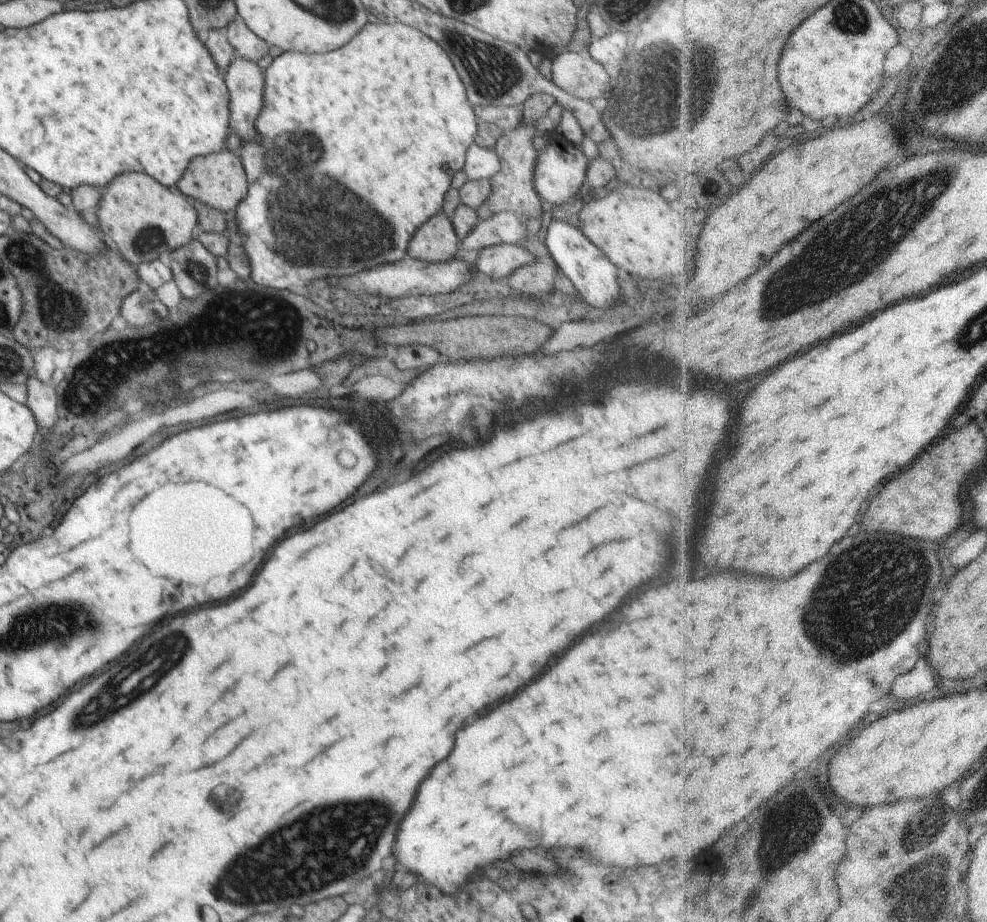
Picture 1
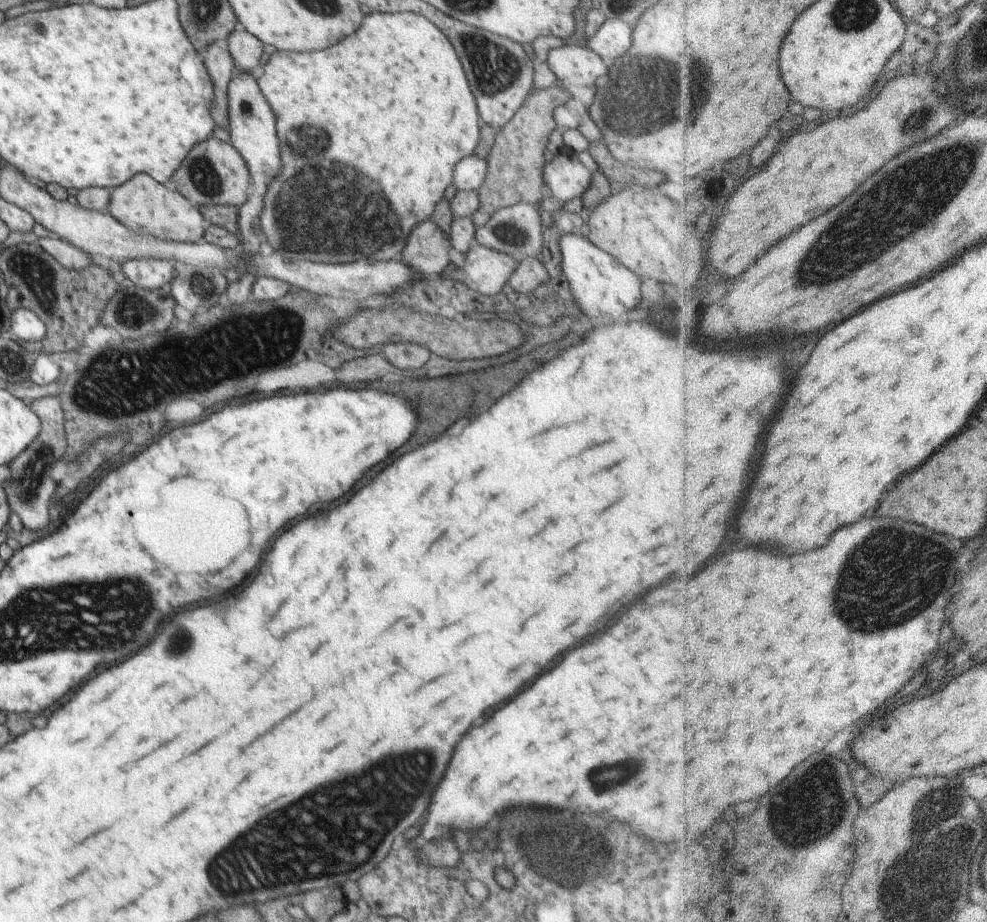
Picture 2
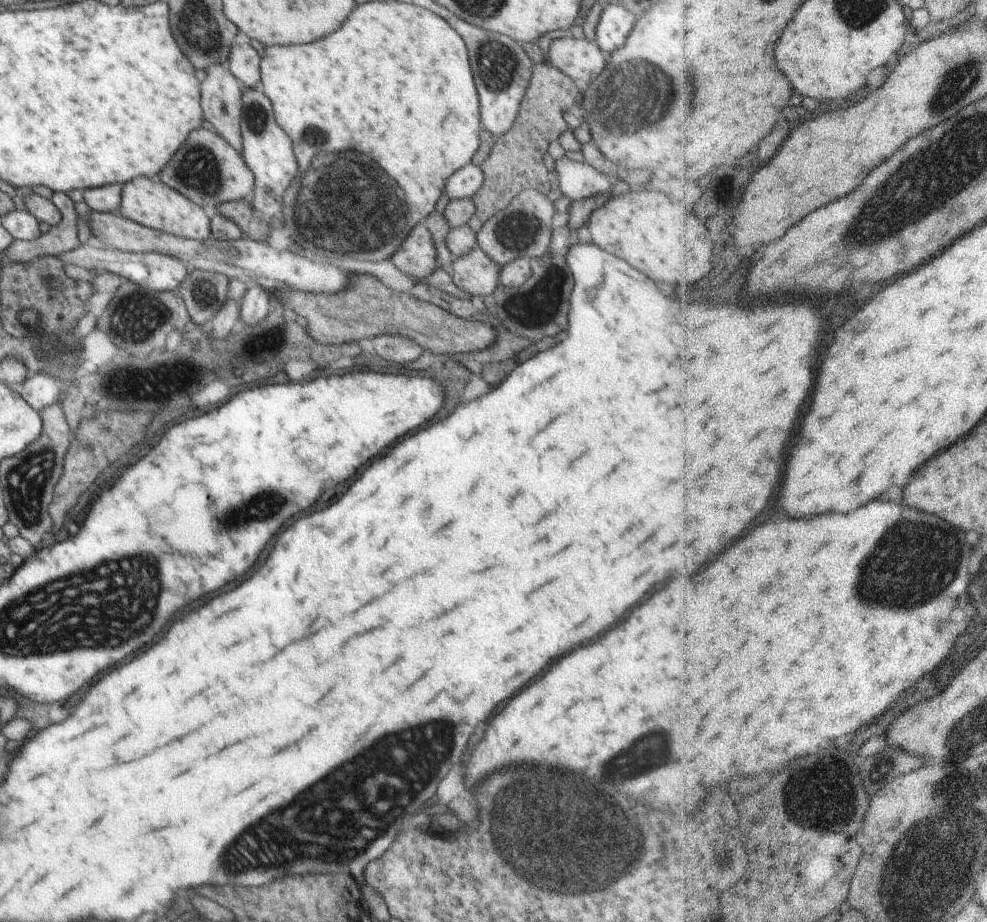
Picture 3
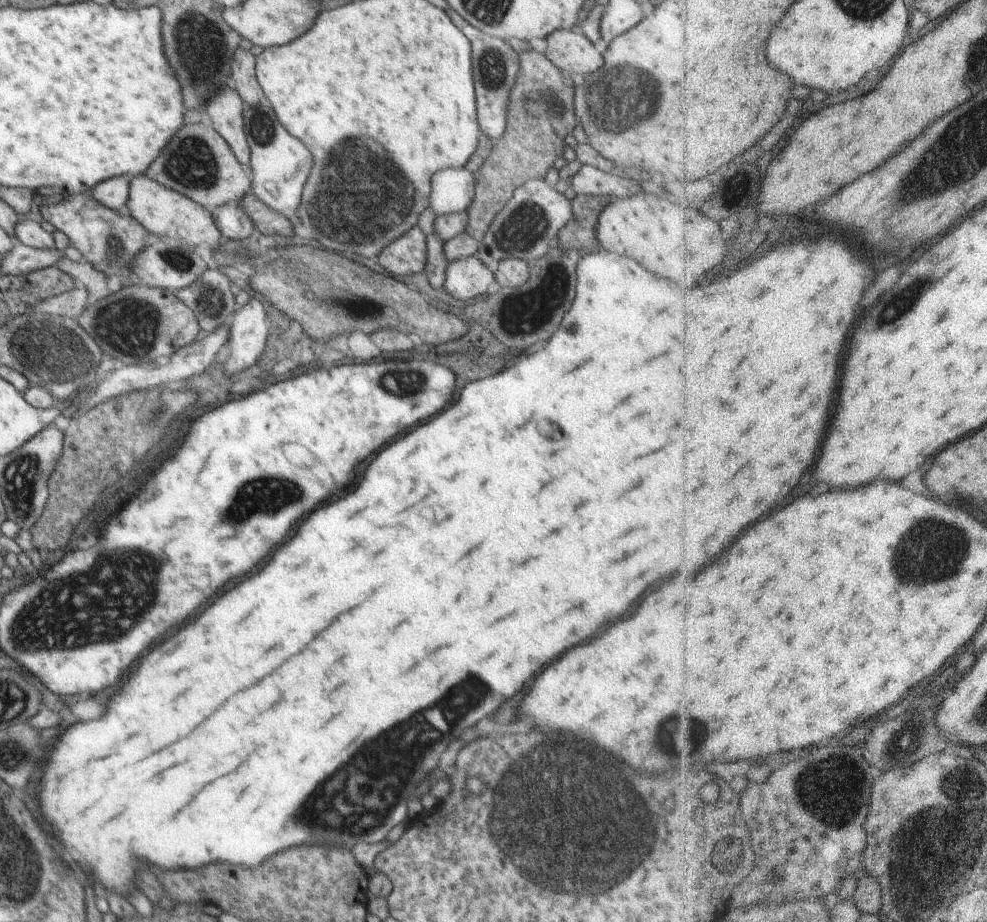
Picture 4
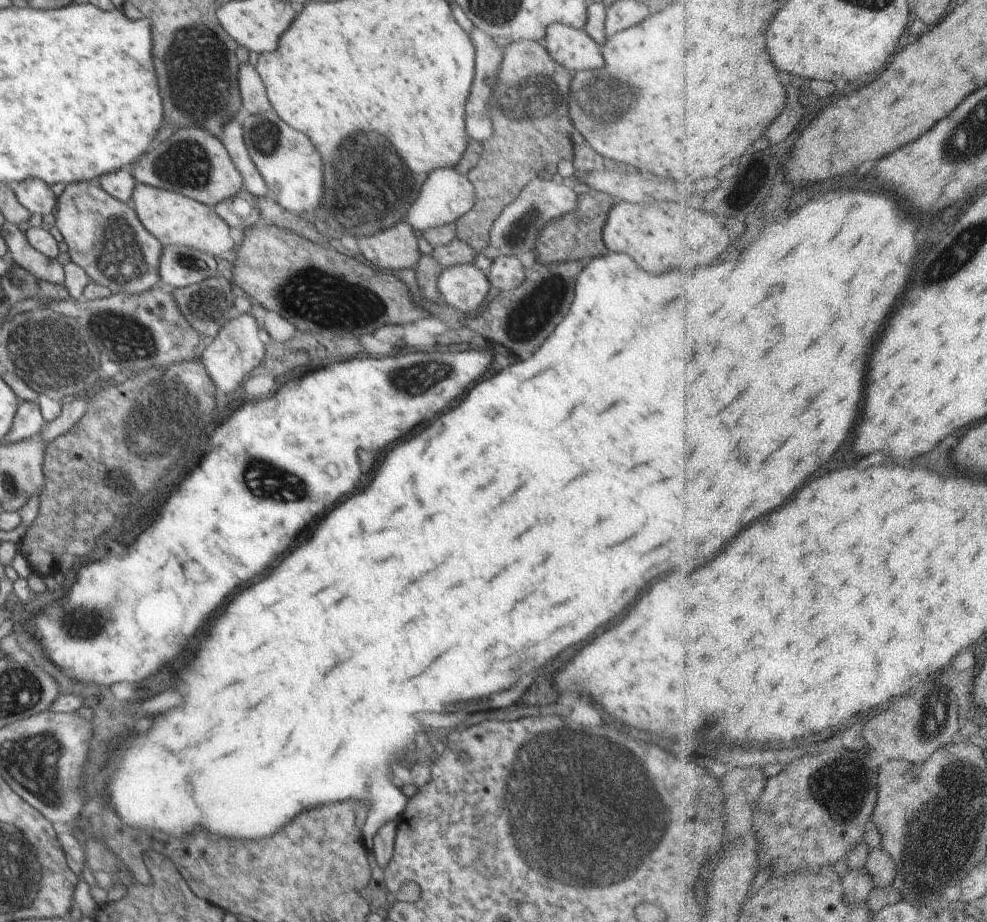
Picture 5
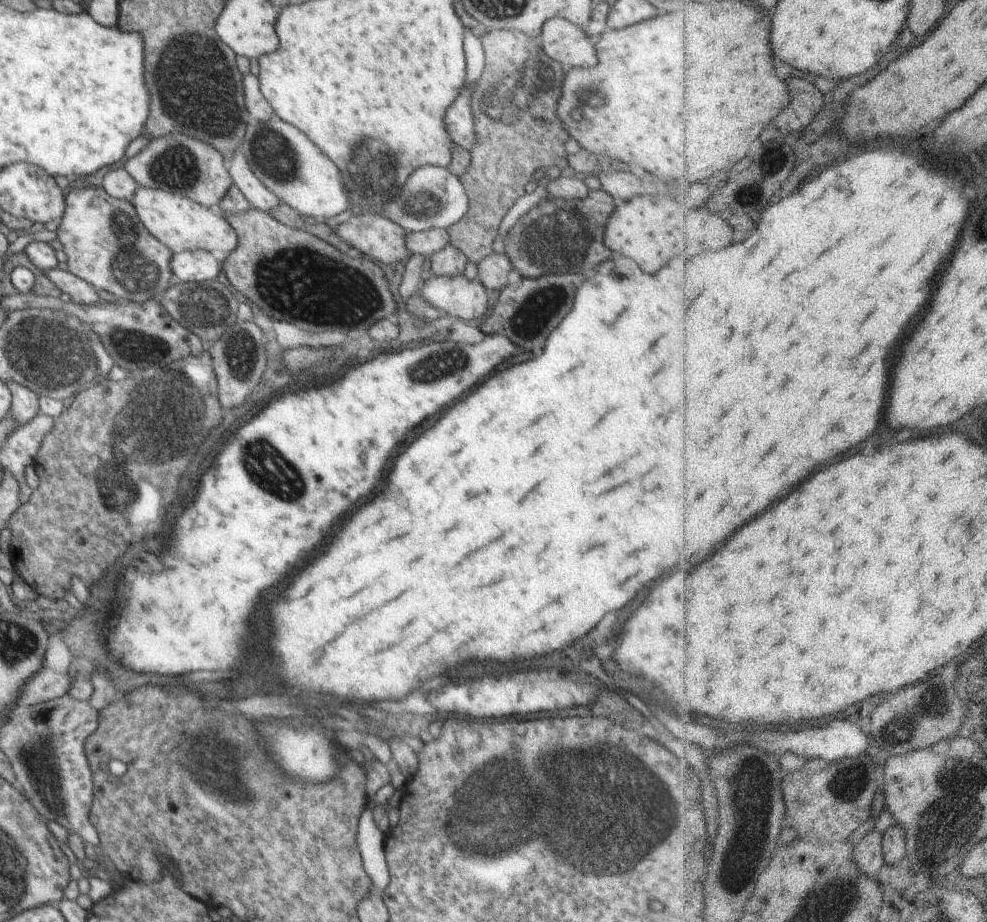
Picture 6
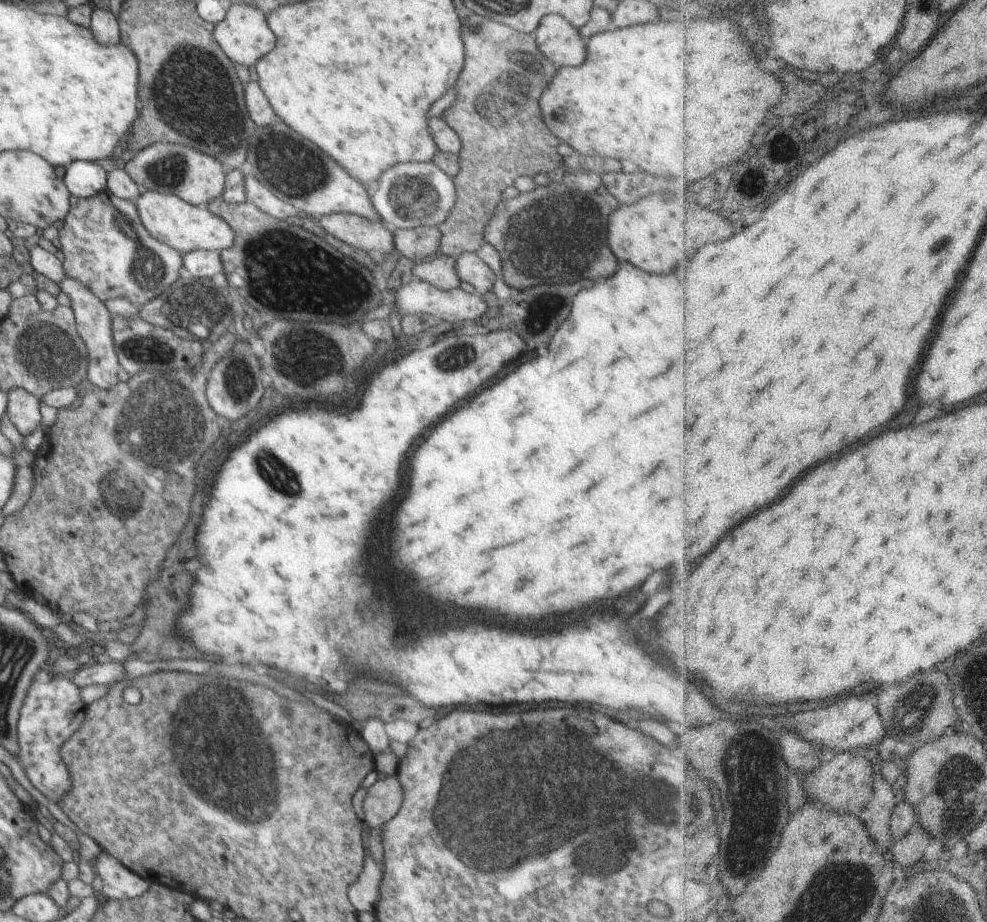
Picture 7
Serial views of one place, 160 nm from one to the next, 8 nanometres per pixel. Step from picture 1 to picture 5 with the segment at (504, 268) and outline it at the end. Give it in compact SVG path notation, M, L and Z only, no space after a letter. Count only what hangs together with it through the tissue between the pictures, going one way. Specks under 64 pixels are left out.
M475 262L446 267L437 281L442 301L466 314L482 304L491 286L486 273Z

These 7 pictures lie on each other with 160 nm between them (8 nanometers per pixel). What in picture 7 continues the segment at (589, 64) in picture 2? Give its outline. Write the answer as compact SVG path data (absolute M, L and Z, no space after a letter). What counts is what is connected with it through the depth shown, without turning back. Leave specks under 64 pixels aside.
M552 13L542 18L542 22L540 22L538 30L536 30L536 42L538 50L548 60L552 60L556 68L580 66L587 55L587 41L581 37L579 29L560 14Z

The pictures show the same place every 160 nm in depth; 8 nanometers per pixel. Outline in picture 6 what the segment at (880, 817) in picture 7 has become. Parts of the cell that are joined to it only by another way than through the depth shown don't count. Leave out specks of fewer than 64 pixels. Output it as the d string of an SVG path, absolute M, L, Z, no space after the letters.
M875 830L868 833L855 850L855 861L862 874L877 879L884 868L884 836Z

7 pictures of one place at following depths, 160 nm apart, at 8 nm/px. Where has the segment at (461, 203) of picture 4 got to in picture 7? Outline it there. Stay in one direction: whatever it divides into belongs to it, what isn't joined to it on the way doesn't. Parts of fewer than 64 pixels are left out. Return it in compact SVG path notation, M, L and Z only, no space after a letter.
M412 161L394 165L382 172L370 199L380 218L397 229L413 229L420 225L438 227L449 217L456 202L456 189L452 179L433 162Z

